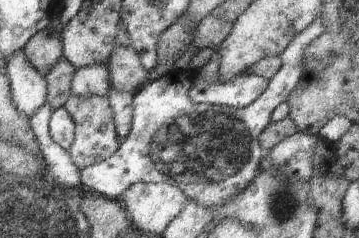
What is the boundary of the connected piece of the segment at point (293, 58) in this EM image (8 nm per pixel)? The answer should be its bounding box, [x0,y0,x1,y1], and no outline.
[80,16,328,211]

